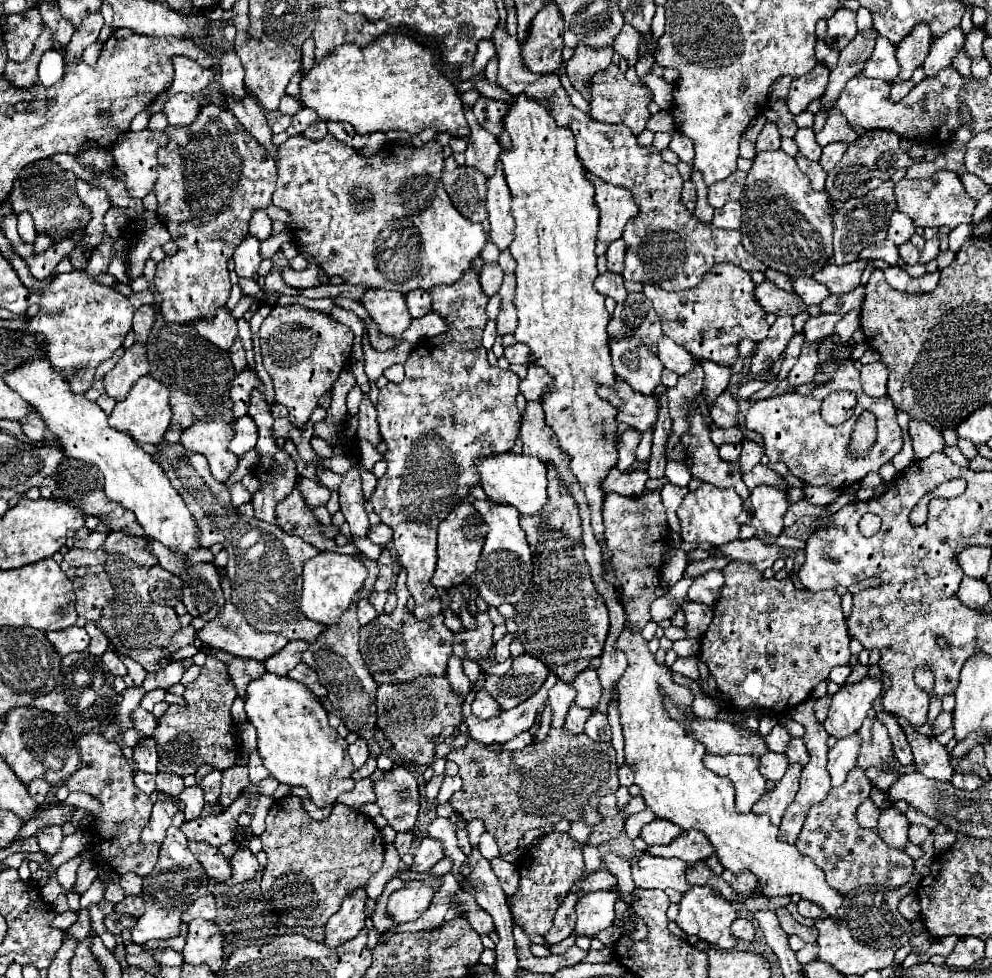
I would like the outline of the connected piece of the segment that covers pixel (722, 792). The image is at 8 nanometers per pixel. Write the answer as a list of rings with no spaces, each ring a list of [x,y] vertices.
[[[625,628],[617,640],[617,650],[623,650],[629,658],[629,668],[617,682],[621,726],[625,736],[625,762],[635,764],[635,784],[641,788],[641,796],[653,814],[677,824],[681,830],[703,832],[713,844],[721,866],[735,874],[743,870],[753,872],[761,886],[761,894],[799,894],[803,900],[821,906],[829,918],[837,918],[843,894],[827,884],[823,870],[811,862],[811,858],[805,858],[793,844],[785,844],[777,838],[777,826],[773,826],[769,818],[739,814],[735,810],[735,790],[731,780],[703,766],[703,756],[707,754],[705,746],[701,746],[701,742],[697,742],[665,710],[659,686],[681,706],[693,704],[691,690],[673,684],[669,668],[655,662],[655,656],[649,652],[647,640],[641,634],[631,634]]]

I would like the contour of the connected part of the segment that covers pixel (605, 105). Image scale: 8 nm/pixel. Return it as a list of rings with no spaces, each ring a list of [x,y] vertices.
[[[611,64],[607,70],[593,76],[593,100],[591,100],[591,116],[597,122],[607,124],[625,124],[635,136],[645,128],[647,118],[651,116],[647,110],[647,104],[651,102],[653,94],[647,86],[641,84],[629,84],[625,74],[619,70],[619,66]]]

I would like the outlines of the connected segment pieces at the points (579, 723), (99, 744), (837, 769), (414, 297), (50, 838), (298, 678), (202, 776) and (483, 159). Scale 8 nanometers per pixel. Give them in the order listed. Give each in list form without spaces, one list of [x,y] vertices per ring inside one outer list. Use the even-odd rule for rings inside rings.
[[[571,706],[569,712],[567,712],[565,728],[571,734],[581,734],[583,732],[583,726],[585,726],[585,722],[587,722],[589,716],[591,716],[591,710],[585,710],[585,708],[579,708],[579,706]]]
[[[89,732],[79,738],[79,770],[67,778],[69,792],[87,792],[103,804],[103,812],[99,818],[93,820],[91,830],[91,850],[97,862],[111,866],[117,874],[139,874],[147,876],[159,854],[157,844],[141,844],[139,834],[147,826],[151,816],[151,800],[133,784],[131,768],[121,752],[117,742],[105,742],[99,732]]]
[[[847,736],[845,740],[837,740],[837,744],[829,750],[827,770],[831,774],[831,784],[841,786],[845,782],[847,772],[857,766],[857,750],[861,750],[861,736]]]
[[[413,290],[405,298],[407,298],[407,308],[411,318],[421,318],[431,312],[431,298],[425,290]]]
[[[49,826],[49,828],[43,828],[37,832],[37,840],[39,840],[39,846],[45,854],[53,856],[59,848],[61,848],[61,842],[63,842],[63,832],[61,832],[61,826]]]
[[[301,662],[299,666],[295,666],[287,676],[289,676],[291,680],[295,680],[295,682],[305,684],[317,698],[323,698],[323,696],[325,696],[325,688],[321,686],[317,674],[315,674],[313,668],[309,668],[305,662]]]
[[[205,764],[195,772],[195,778],[197,778],[197,786],[201,786],[205,792],[205,802],[215,806],[221,792],[221,772]]]
[[[465,106],[465,116],[471,128],[471,136],[467,140],[467,150],[465,150],[465,158],[467,158],[465,166],[471,166],[483,172],[485,178],[491,178],[499,166],[501,146],[493,134],[489,134],[485,128],[477,124],[477,118],[473,116],[471,106]]]

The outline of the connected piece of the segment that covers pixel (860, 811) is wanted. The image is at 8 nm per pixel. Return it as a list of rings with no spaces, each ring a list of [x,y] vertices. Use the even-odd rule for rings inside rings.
[[[869,798],[857,808],[857,820],[863,828],[875,828],[879,814],[881,814],[881,810]]]

